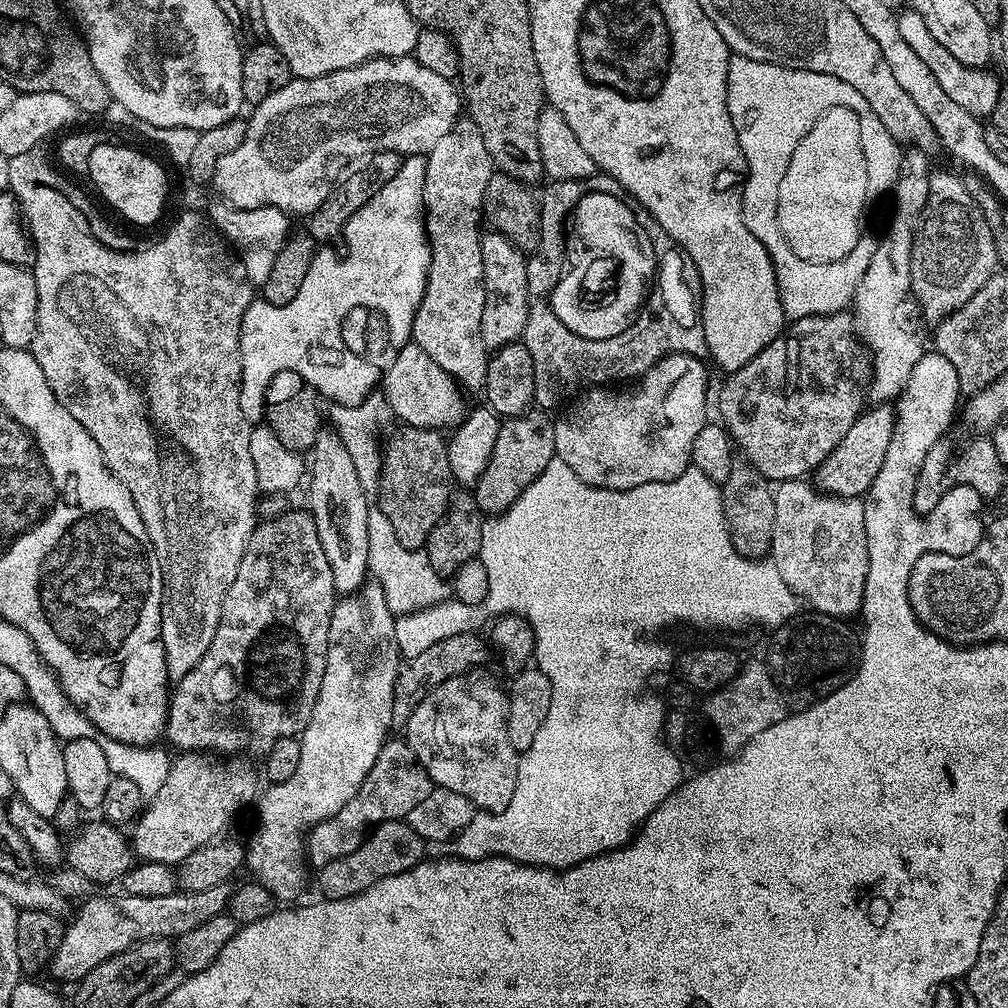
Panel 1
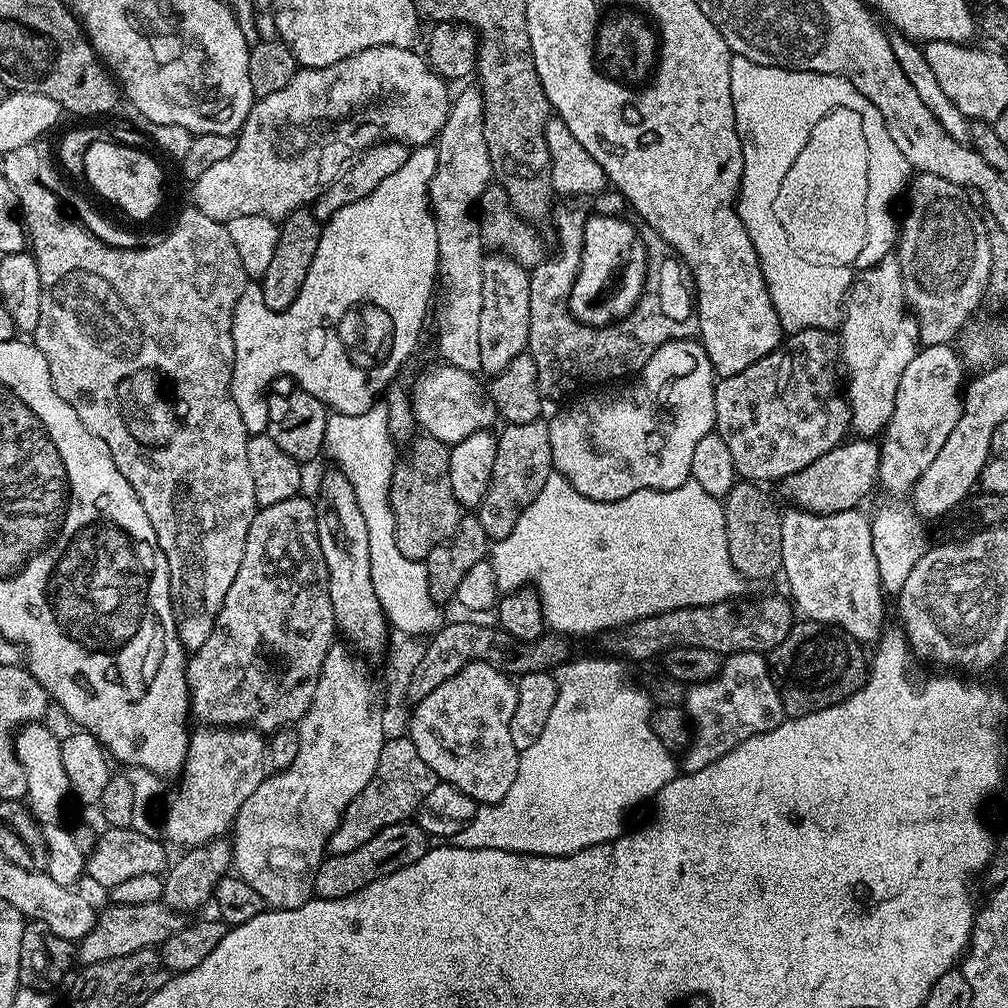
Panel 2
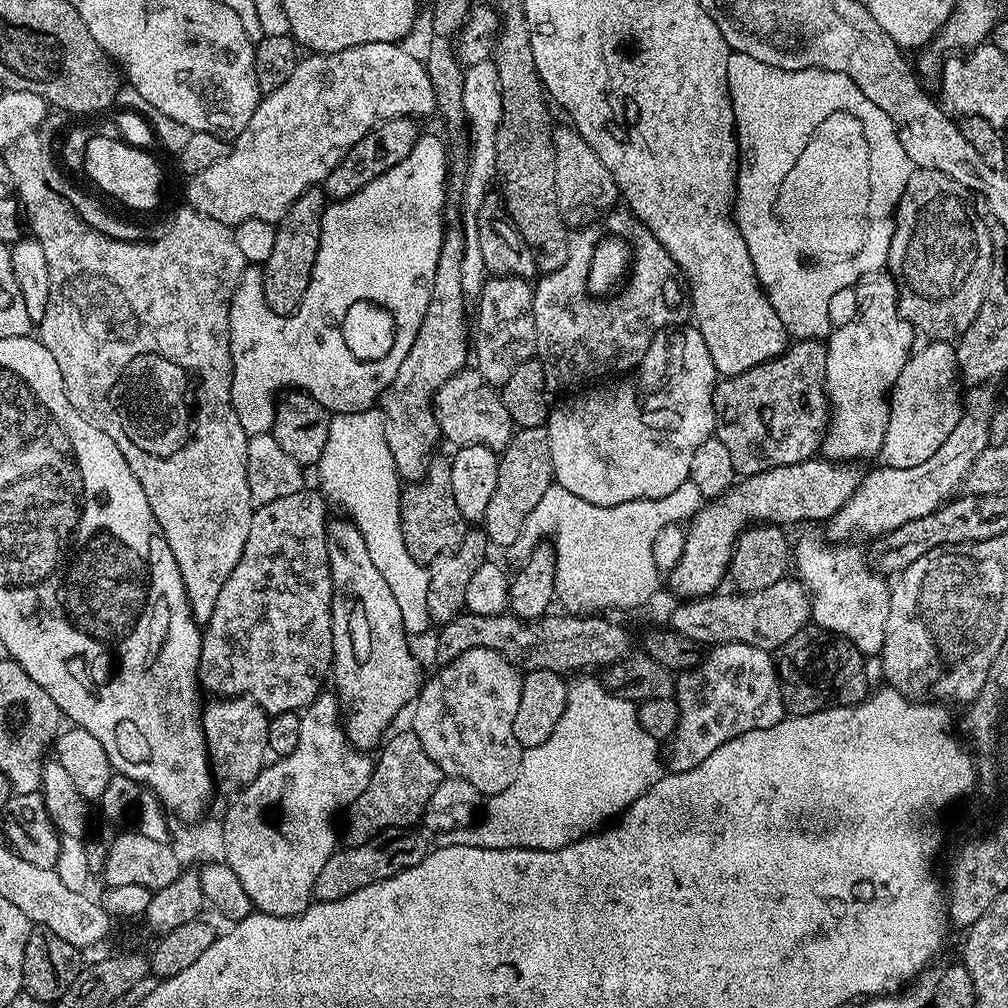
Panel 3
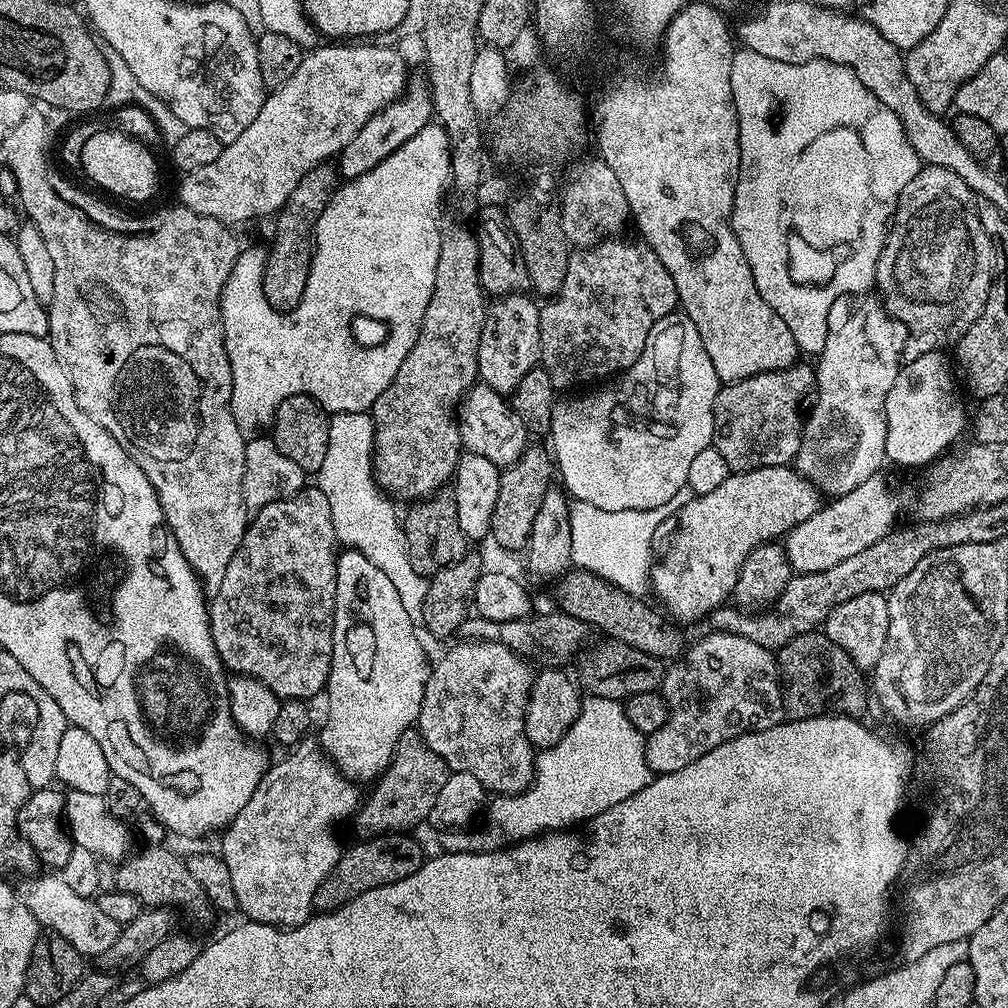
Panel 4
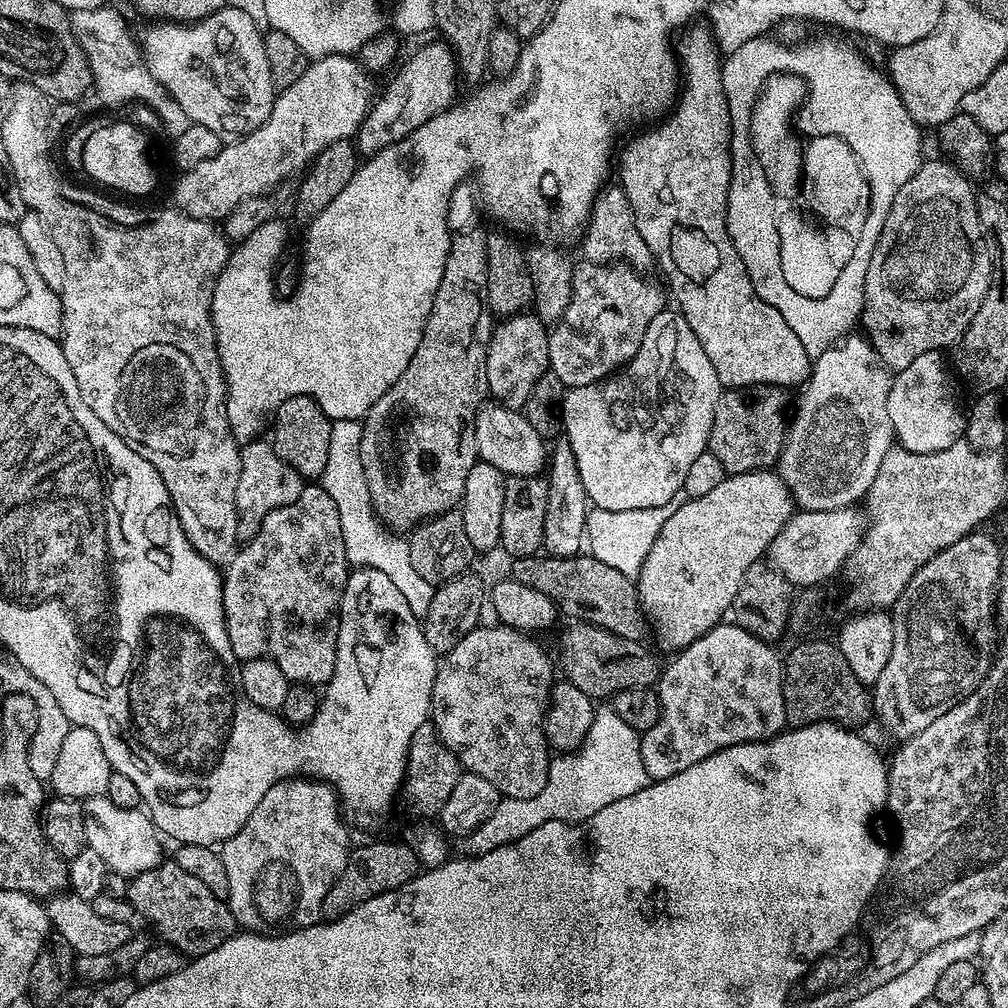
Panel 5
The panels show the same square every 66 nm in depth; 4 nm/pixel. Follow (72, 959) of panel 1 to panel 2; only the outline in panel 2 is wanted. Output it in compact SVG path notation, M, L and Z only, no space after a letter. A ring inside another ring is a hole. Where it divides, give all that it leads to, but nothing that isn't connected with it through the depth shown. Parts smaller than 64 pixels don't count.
M146 902L144 906L122 906L109 903L105 912L96 918L96 925L78 941L78 960L87 966L106 962L110 958L122 958L122 954L134 954L134 950L156 948L164 944L186 923L185 917L166 903Z

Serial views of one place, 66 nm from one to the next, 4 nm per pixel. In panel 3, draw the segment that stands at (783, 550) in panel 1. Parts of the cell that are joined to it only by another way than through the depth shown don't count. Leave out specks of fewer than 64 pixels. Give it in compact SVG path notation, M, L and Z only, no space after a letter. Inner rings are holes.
M804 536L794 544L794 572L812 598L811 623L846 638L865 657L875 657L884 649L886 614L890 614L889 581L870 567L865 553L863 556L858 549L848 548L852 546L833 546L821 540Z

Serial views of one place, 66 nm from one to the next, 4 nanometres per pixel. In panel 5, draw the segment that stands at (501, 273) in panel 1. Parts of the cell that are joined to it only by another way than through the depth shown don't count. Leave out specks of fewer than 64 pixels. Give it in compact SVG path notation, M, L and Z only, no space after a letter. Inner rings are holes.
M525 310L515 316L503 317L493 327L492 337L486 350L486 382L488 396L506 408L523 409L530 398L530 390L548 366L548 334L545 321Z

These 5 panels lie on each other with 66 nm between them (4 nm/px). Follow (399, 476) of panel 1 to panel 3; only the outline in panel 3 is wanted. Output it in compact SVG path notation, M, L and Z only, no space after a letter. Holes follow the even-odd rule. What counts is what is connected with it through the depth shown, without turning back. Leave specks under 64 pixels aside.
M433 455L426 475L409 483L400 494L400 525L406 550L410 550L410 558L425 566L434 558L455 552L466 531L462 510L458 510L458 502L454 502L454 490L450 486L451 469L452 461L447 455Z

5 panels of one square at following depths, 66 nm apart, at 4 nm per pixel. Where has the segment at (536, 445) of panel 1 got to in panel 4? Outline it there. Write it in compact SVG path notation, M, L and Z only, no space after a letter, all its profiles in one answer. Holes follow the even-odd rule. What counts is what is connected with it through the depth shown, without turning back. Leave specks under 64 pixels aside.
M525 448L523 454L512 464L501 471L498 486L498 502L494 502L494 518L492 519L491 539L496 539L500 548L508 552L527 549L528 539L534 530L534 518L538 514L538 506L542 506L542 498L554 484L554 460L549 449Z

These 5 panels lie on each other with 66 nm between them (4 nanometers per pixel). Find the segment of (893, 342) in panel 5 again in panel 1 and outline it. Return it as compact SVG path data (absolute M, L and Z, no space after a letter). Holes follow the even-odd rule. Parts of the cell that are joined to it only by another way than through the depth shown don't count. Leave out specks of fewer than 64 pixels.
M933 171L928 177L928 197L926 206L920 211L920 223L916 225L910 258L912 292L916 295L925 321L939 322L954 310L966 306L966 302L970 302L970 298L974 298L978 290L982 290L982 286L997 268L994 234L990 234L990 227L986 224L982 210L967 194L963 179L952 172Z

